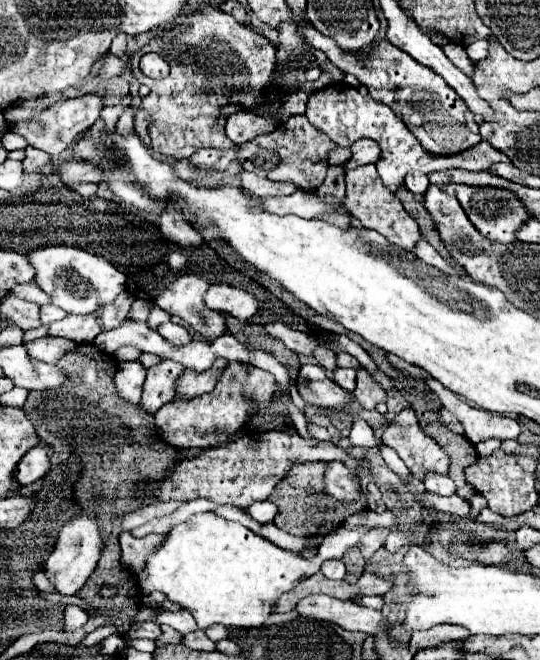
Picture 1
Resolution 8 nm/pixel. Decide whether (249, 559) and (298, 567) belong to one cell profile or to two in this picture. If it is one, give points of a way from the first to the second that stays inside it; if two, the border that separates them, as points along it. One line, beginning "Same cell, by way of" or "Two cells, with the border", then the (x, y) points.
Same cell, by way of (274, 566)

